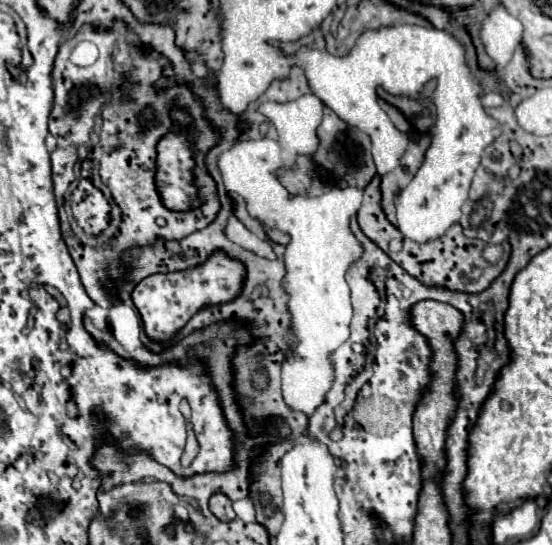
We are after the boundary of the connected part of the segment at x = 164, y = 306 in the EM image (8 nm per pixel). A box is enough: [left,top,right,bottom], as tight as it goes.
[132,249,246,341]

